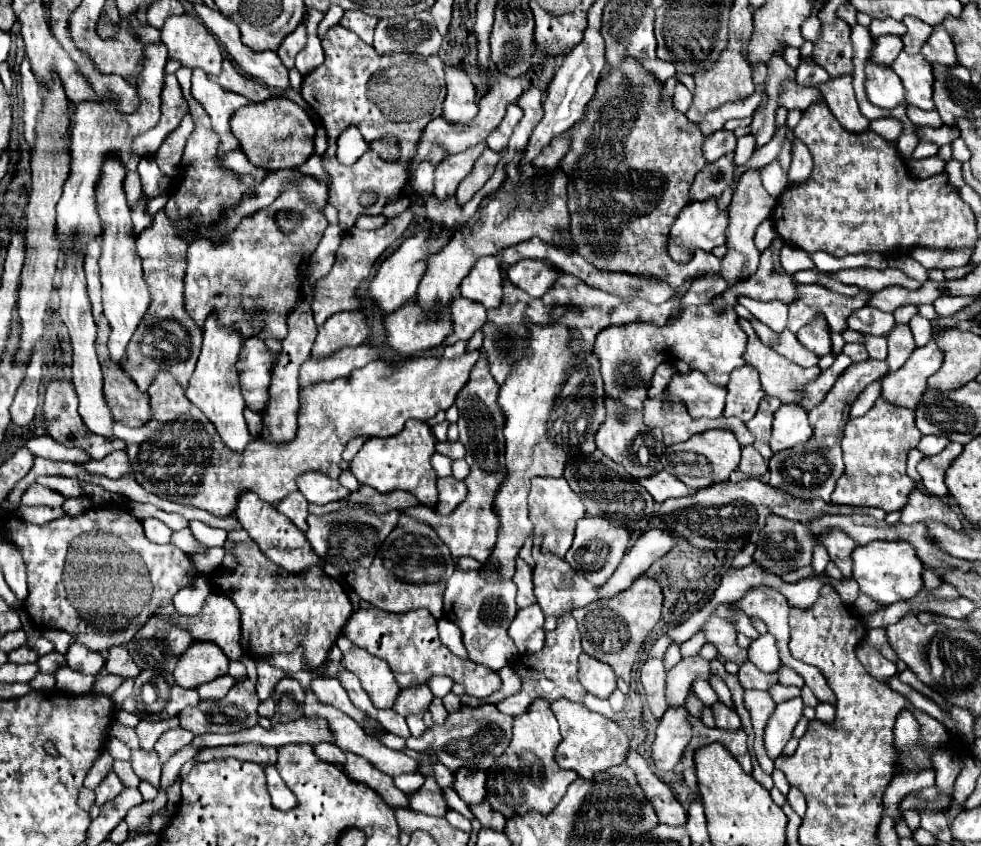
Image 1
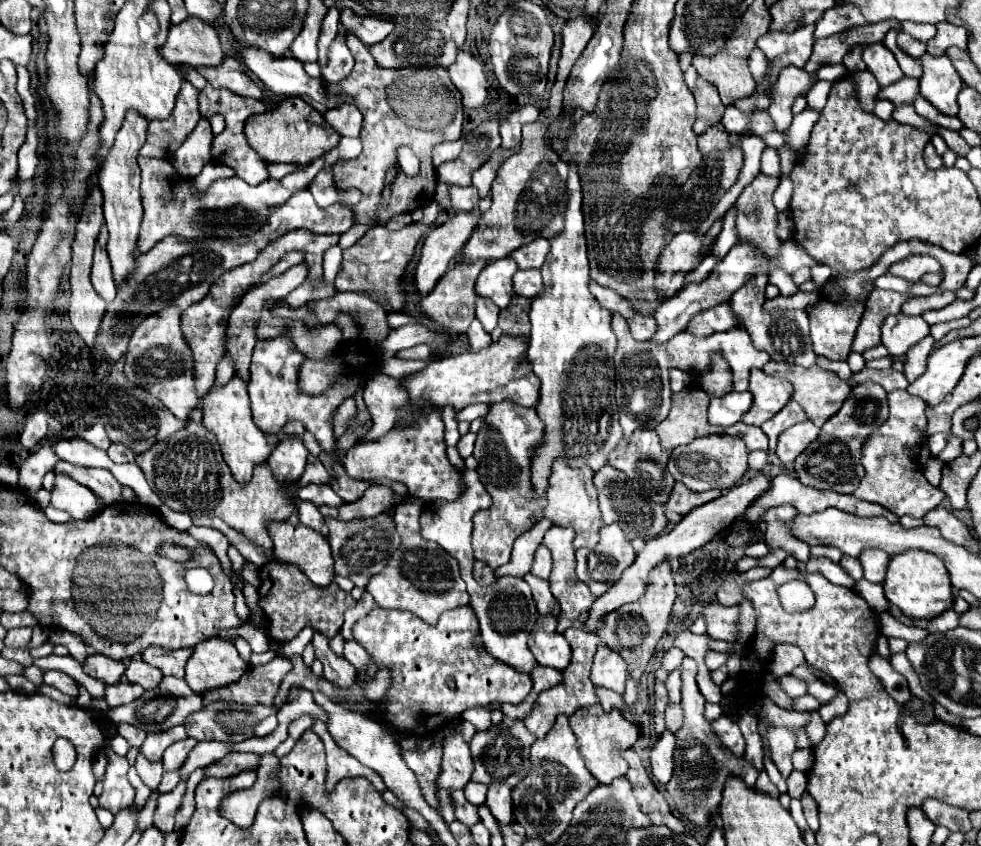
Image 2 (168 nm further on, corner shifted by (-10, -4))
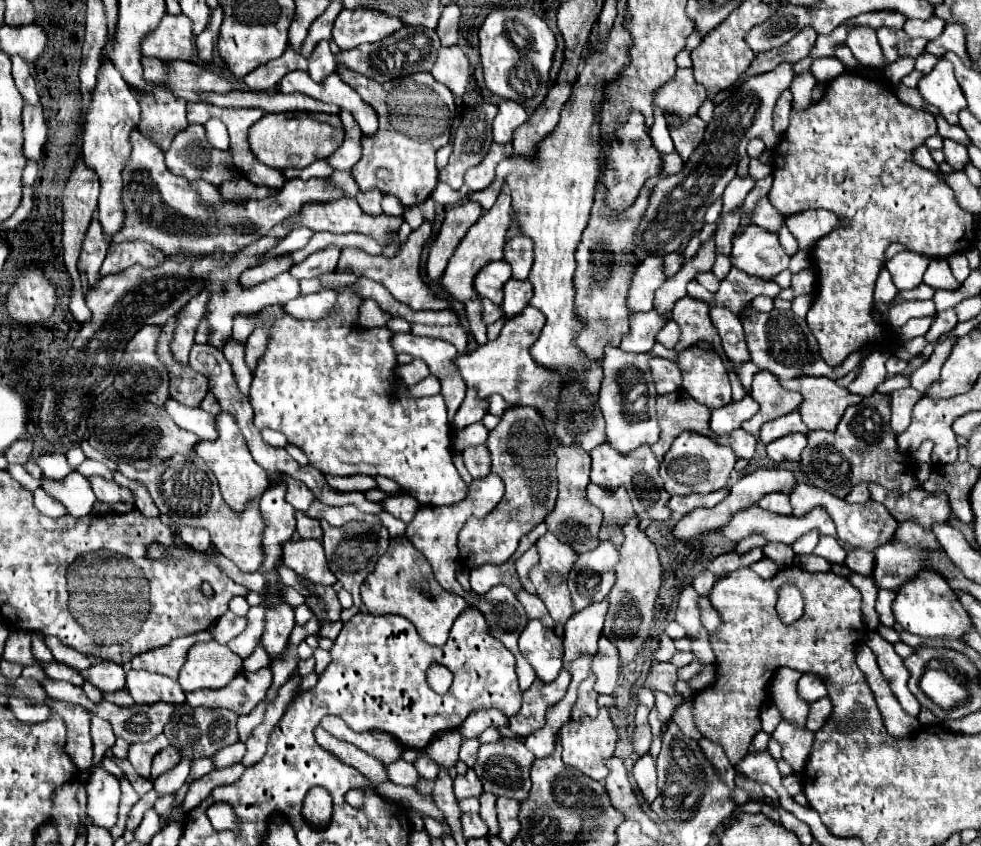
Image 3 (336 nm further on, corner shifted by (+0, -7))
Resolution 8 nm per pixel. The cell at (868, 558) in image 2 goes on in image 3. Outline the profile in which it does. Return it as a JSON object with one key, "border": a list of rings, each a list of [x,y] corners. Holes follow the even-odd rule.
{"border":[[[900,523],[896,531],[896,543],[894,545],[882,545],[874,551],[876,569],[874,569],[874,581],[882,589],[898,589],[904,583],[908,583],[912,577],[918,577],[922,571],[932,571],[932,563],[928,559],[928,551],[940,549],[940,543],[932,531],[924,531],[918,523]]]}

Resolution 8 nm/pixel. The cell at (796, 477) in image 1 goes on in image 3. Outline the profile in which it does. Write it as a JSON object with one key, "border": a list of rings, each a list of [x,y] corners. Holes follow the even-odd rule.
{"border":[[[874,393],[872,397],[866,397],[862,405],[852,405],[846,409],[838,429],[834,433],[826,431],[814,431],[808,435],[808,447],[802,451],[802,461],[800,469],[804,473],[804,479],[808,485],[814,485],[818,489],[826,489],[828,493],[834,493],[836,497],[844,499],[854,485],[858,483],[878,483],[886,489],[898,489],[908,493],[912,487],[918,487],[918,477],[916,477],[916,461],[912,457],[904,457],[898,453],[898,443],[896,443],[896,433],[890,427],[890,395],[888,393]]]}

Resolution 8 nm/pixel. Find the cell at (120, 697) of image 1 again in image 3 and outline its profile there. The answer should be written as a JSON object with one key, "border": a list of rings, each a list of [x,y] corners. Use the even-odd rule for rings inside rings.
{"border":[[[118,691],[118,693],[104,693],[104,701],[110,701],[114,705],[120,705],[120,707],[132,707],[134,705],[134,699],[130,697],[130,693],[126,691]]]}

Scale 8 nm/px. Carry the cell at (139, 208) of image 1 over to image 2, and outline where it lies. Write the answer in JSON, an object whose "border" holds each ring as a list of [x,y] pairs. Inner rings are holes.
{"border":[[[138,158],[138,164],[142,170],[142,206],[144,206],[138,250],[140,254],[144,254],[152,246],[156,246],[164,236],[234,238],[234,232],[238,232],[240,226],[246,228],[262,226],[272,206],[284,204],[296,190],[304,190],[308,186],[308,182],[324,168],[324,158],[318,158],[312,164],[298,168],[296,172],[284,176],[280,182],[264,180],[256,186],[250,186],[242,178],[234,176],[226,180],[216,180],[206,192],[192,190],[190,182],[180,178],[168,160]]]}

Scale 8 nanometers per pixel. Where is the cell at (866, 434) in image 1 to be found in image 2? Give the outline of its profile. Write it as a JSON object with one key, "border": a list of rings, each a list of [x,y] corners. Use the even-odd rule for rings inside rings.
{"border":[[[894,390],[888,394],[888,406],[888,420],[884,420],[882,426],[878,426],[878,430],[864,440],[862,466],[866,474],[860,486],[854,490],[854,496],[866,502],[876,502],[894,512],[896,516],[908,514],[914,518],[922,518],[944,498],[940,488],[928,484],[922,474],[922,464],[916,462],[916,458],[910,454],[918,446],[928,424],[926,404],[920,402],[920,398],[912,398],[906,390]]]}

